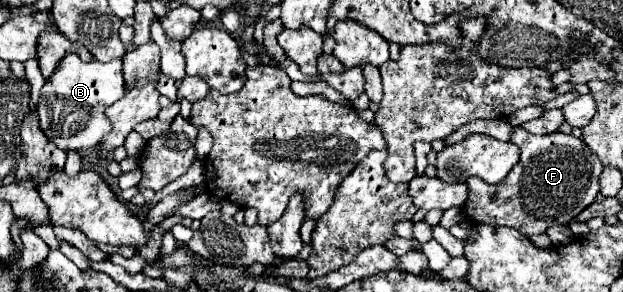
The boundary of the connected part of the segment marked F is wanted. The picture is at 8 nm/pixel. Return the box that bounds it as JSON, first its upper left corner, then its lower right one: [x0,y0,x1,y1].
[464,126,602,236]

